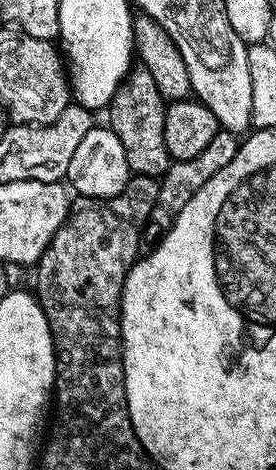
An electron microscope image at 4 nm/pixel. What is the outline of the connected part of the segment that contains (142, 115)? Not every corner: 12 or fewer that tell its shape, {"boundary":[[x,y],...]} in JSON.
{"boundary":[[141,64],[112,96],[108,129],[131,175],[161,179],[167,103]]}

